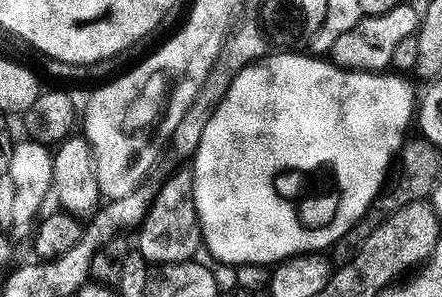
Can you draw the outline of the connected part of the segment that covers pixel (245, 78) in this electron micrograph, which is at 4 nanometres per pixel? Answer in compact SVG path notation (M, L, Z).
M297 51L279 52L277 56L268 56L265 60L255 60L254 63L247 64L244 70L240 70L240 74L236 74L232 86L228 86L228 94L224 94L220 106L216 106L212 118L208 118L208 126L204 126L204 134L200 134L200 146L192 154L192 160L194 160L194 165L192 165L194 174L194 201L196 202L198 225L202 227L202 242L205 251L212 253L215 261L235 266L239 264L265 264L273 266L280 260L288 259L289 256L318 254L323 250L333 249L334 245L339 243L349 233L350 229L367 215L366 211L372 208L372 205L377 201L380 193L383 191L384 185L387 183L388 177L391 175L392 165L395 163L396 157L401 153L403 143L407 139L408 133L406 131L412 128L412 121L416 116L416 94L414 96L414 88L406 81L409 79L405 75L391 74L386 70L380 72L351 72L345 68L339 68L337 64L331 62L329 59L319 58L314 54L305 54L306 56L298 55L302 54L299 54Z

